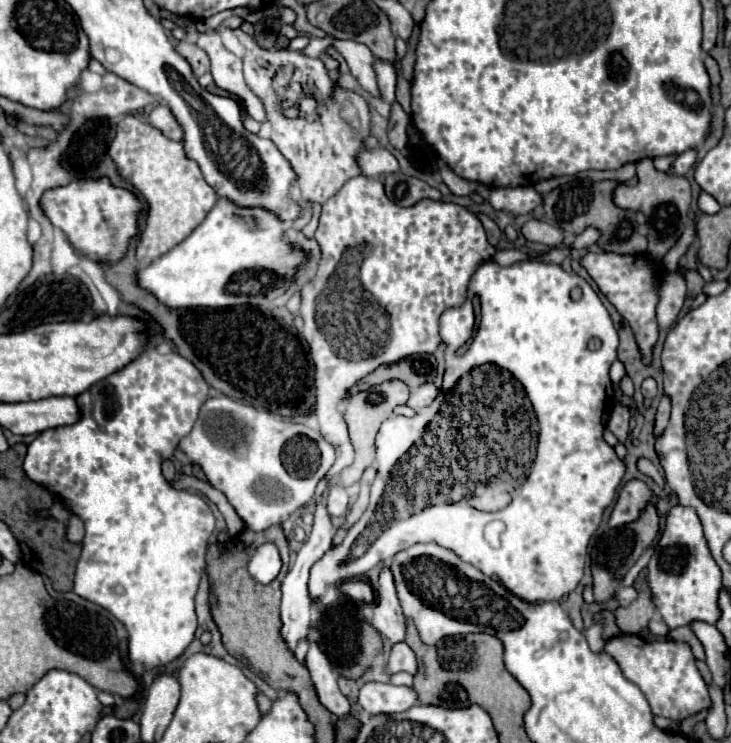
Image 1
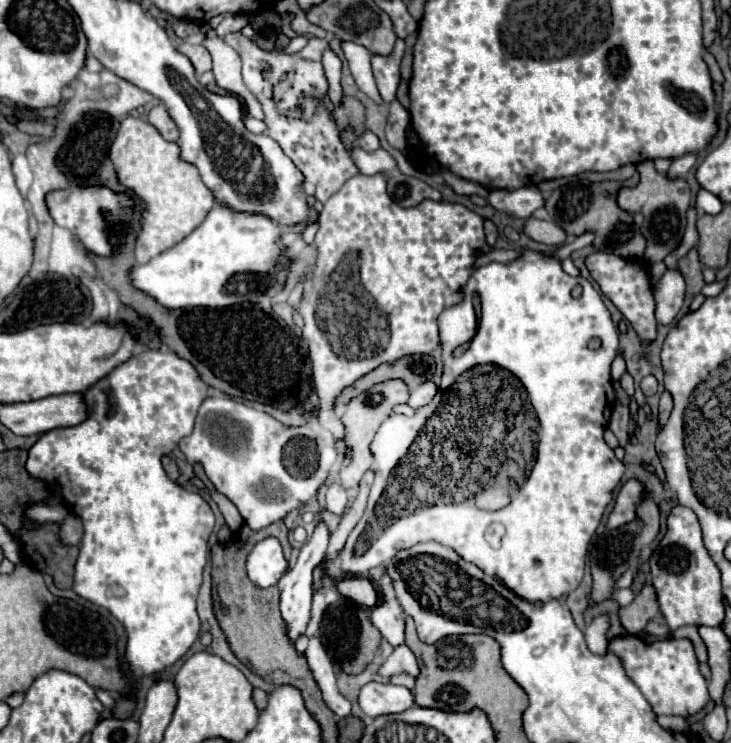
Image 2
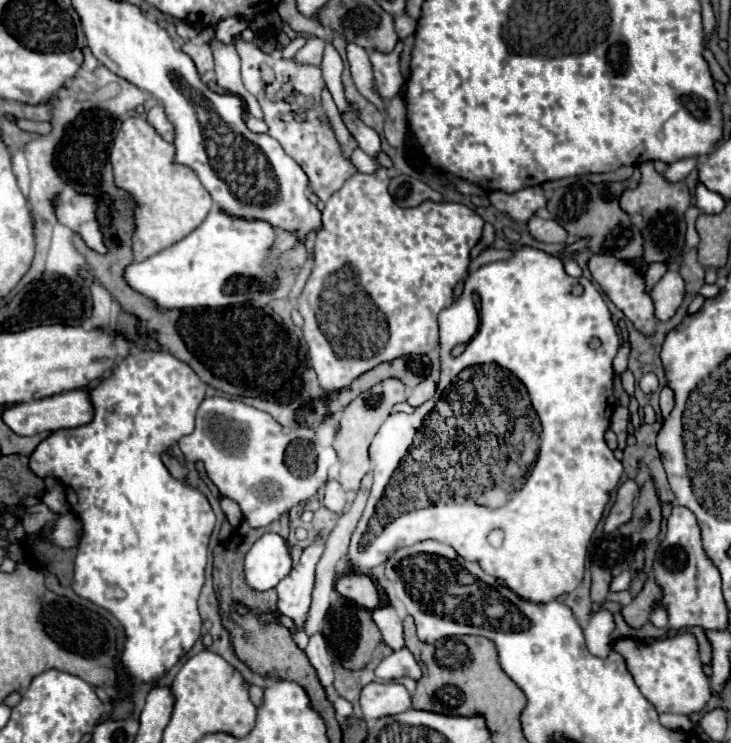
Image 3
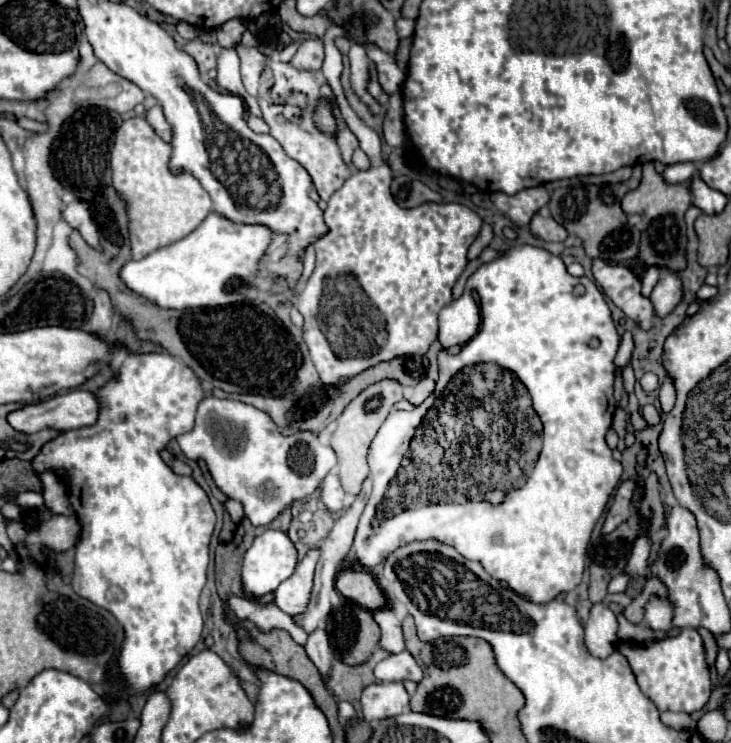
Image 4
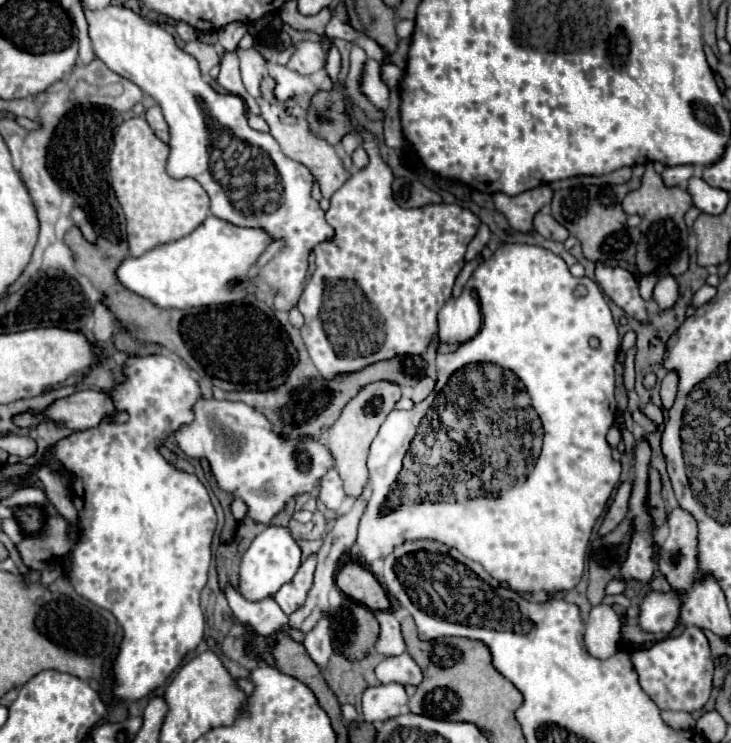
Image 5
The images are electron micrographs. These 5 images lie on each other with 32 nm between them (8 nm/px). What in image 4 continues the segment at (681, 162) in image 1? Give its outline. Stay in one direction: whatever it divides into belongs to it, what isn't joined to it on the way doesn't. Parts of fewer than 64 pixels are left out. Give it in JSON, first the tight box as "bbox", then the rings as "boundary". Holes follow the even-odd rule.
{"bbox":[662,162,696,184],"boundary":[[[684,162],[684,164],[672,164],[666,166],[666,170],[662,172],[662,178],[668,184],[686,184],[690,180],[690,176],[694,174],[696,164],[694,162]]]}

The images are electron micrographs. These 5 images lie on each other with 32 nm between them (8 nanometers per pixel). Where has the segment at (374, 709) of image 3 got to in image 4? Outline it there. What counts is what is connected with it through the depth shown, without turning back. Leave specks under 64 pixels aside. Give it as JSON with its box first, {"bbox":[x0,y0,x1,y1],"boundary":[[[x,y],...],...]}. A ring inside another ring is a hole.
{"bbox":[360,682,408,722],"boundary":[[[400,682],[370,684],[364,688],[360,702],[366,722],[384,720],[398,716],[408,708],[408,692]]]}

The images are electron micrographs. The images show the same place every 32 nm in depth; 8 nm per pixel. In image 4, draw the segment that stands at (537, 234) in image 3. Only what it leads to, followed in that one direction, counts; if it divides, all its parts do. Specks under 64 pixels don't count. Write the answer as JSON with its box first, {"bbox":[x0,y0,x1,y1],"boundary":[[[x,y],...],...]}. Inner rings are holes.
{"bbox":[530,214,568,242],"boundary":[[[536,214],[532,218],[530,230],[532,230],[532,234],[536,234],[542,240],[548,240],[548,242],[564,242],[566,236],[568,236],[568,232],[564,230],[564,226],[560,226],[554,218],[540,216],[540,214]]]}

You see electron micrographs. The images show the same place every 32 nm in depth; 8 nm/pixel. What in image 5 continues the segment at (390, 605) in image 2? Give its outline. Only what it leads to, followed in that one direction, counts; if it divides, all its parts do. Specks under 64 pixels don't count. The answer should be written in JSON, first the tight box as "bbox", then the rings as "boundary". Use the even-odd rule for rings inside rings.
{"bbox":[376,610,406,658],"boundary":[[[378,610],[376,620],[380,622],[380,636],[376,640],[376,652],[390,658],[390,656],[400,656],[406,652],[404,638],[400,632],[400,622],[390,610]]]}

